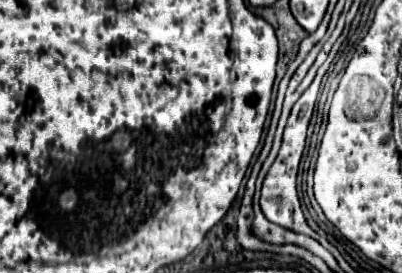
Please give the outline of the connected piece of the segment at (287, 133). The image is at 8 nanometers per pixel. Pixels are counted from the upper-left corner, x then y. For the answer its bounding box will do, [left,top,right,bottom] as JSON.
[260,67,324,239]

